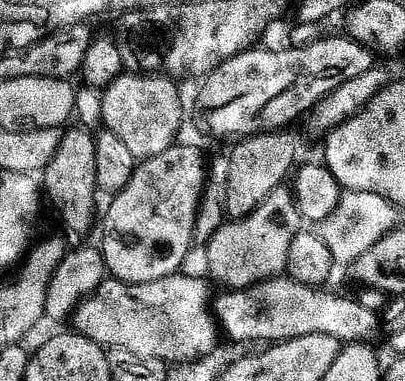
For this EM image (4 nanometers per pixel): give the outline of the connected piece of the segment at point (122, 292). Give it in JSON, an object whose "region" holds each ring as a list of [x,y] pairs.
{"region":[[[162,278],[155,283],[143,283],[132,286],[129,283],[108,280],[98,292],[74,315],[78,333],[104,348],[116,346],[119,350],[128,350],[135,358],[156,358],[168,364],[196,363],[215,353],[220,345],[221,330],[213,313],[213,295],[199,278]]]}

